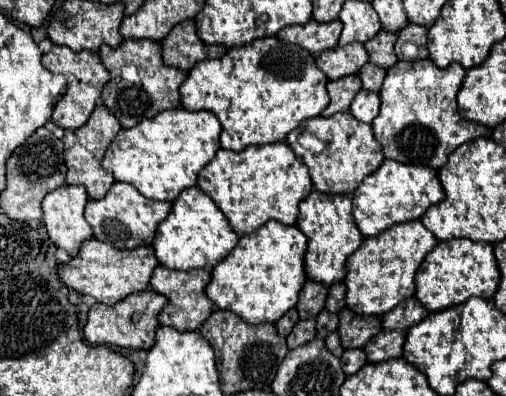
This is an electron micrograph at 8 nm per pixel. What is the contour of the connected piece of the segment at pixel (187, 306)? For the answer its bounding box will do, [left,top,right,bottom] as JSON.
[151,266,213,330]

